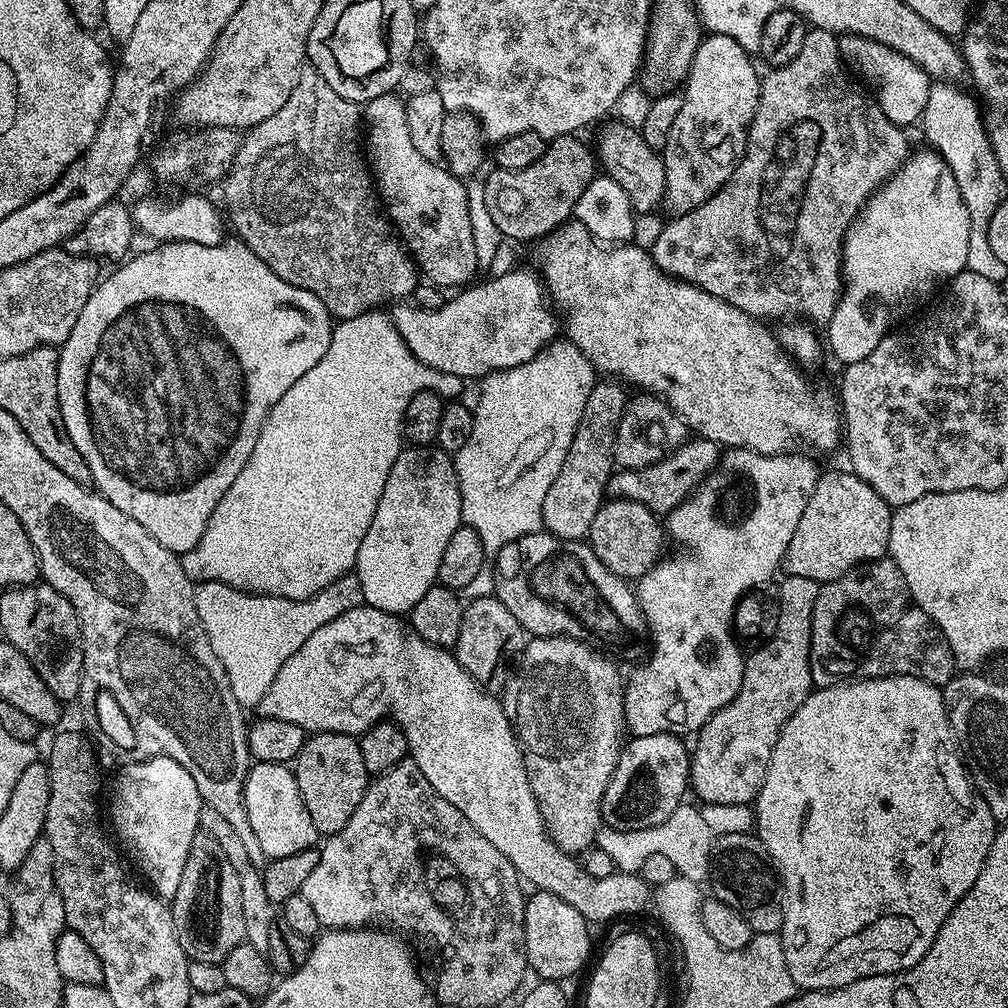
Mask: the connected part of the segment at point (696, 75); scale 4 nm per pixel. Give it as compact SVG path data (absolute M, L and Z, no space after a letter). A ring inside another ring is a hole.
M708 34L703 37L694 54L694 62L688 71L688 78L682 88L684 101L678 118L670 129L670 138L663 150L666 166L666 194L664 204L672 214L681 216L710 199L734 174L736 163L744 157L744 147L748 141L748 128L758 110L761 73L756 73L752 65L753 57L734 38Z

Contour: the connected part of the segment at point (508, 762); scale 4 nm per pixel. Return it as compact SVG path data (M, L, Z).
M363 603L359 608L346 610L346 614L338 614L334 622L318 626L318 630L282 662L282 670L278 670L274 682L270 682L270 690L256 703L255 711L265 720L294 722L294 726L302 726L308 734L337 732L354 737L359 737L378 721L391 718L406 734L410 758L418 770L422 770L426 782L430 782L450 806L458 806L470 826L474 826L486 842L510 858L521 881L532 883L533 889L553 892L562 902L570 902L570 906L589 922L616 920L619 916L632 916L642 911L647 904L649 907L650 885L637 873L615 870L608 877L595 879L571 853L562 851L550 838L530 787L520 743L506 718L503 703L474 682L449 649L426 642L426 638L417 634L411 623L399 615Z

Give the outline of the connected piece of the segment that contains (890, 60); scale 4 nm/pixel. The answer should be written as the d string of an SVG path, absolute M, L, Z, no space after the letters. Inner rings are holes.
M851 34L841 35L839 41L840 55L843 56L845 65L853 73L856 71L872 87L871 95L880 105L882 114L886 114L886 118L890 118L890 122L895 124L909 126L908 124L914 123L915 125L926 109L930 77L910 58L906 58L906 54L890 46L882 46L882 42L874 42L864 36Z

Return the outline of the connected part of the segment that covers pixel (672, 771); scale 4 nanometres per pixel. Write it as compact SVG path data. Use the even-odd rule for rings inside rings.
M663 732L662 734L650 734L649 736L632 736L625 743L620 750L618 766L606 786L606 794L602 798L602 806L600 807L600 819L607 827L617 828L618 830L646 830L650 826L658 826L662 822L666 822L666 818L670 818L670 814L674 814L674 810L678 810L681 804L685 803L684 791L687 793L690 788L690 748L689 745L684 745L684 742L679 736L674 736L670 732Z

